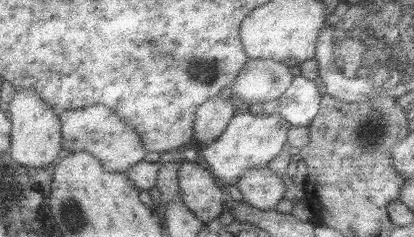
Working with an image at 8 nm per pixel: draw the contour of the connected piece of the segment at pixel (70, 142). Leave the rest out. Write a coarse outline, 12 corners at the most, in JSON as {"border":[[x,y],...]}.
{"border":[[105,106],[61,112],[64,152],[123,173],[146,151]]}

